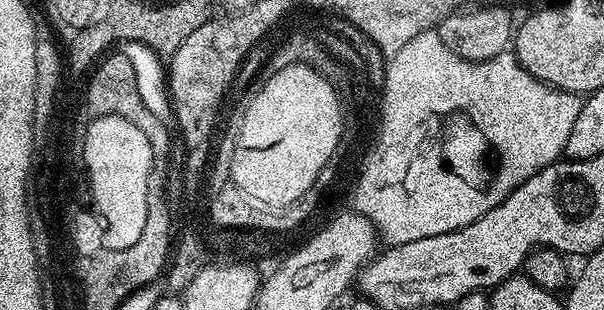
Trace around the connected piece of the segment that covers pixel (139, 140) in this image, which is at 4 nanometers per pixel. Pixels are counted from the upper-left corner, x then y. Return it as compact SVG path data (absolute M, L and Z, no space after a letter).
M121 116L95 117L85 135L83 163L91 166L92 180L96 180L92 201L104 208L104 216L113 223L113 228L109 228L109 248L120 250L134 246L134 242L142 238L146 226L150 199L148 179L154 176L152 151L150 142L146 142L146 134L142 134L134 122L126 122Z

